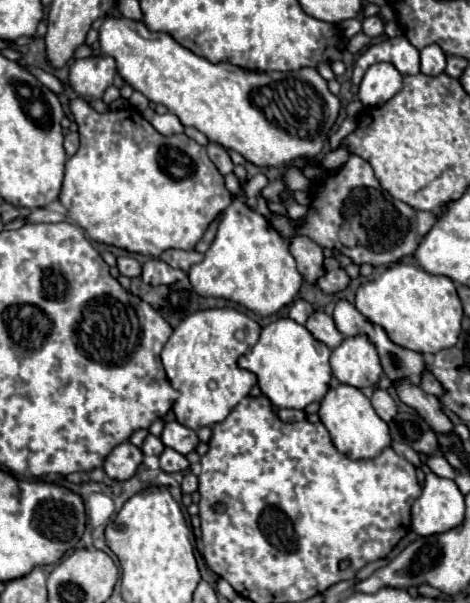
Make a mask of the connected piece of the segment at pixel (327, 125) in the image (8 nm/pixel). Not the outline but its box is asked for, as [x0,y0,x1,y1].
[98,17,340,167]

